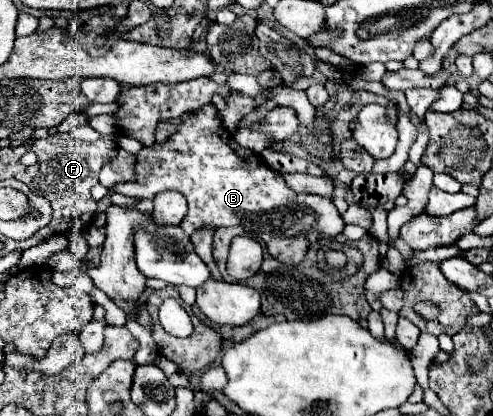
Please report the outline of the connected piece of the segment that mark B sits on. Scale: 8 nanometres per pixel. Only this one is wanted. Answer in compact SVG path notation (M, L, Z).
M206 105L204 109L188 115L182 123L176 125L176 133L168 141L144 147L138 153L136 173L136 183L119 183L114 187L114 192L129 197L153 199L157 193L174 189L188 199L188 213L180 223L186 235L192 235L196 229L202 229L206 225L212 225L214 229L240 225L260 237L268 245L270 255L286 265L298 265L312 243L316 243L320 237L336 237L344 229L344 221L332 199L294 193L286 185L284 177L268 167L260 155L244 149L242 145L238 145L238 141L234 141L234 137L224 129L222 121L218 119L218 111L214 105Z

